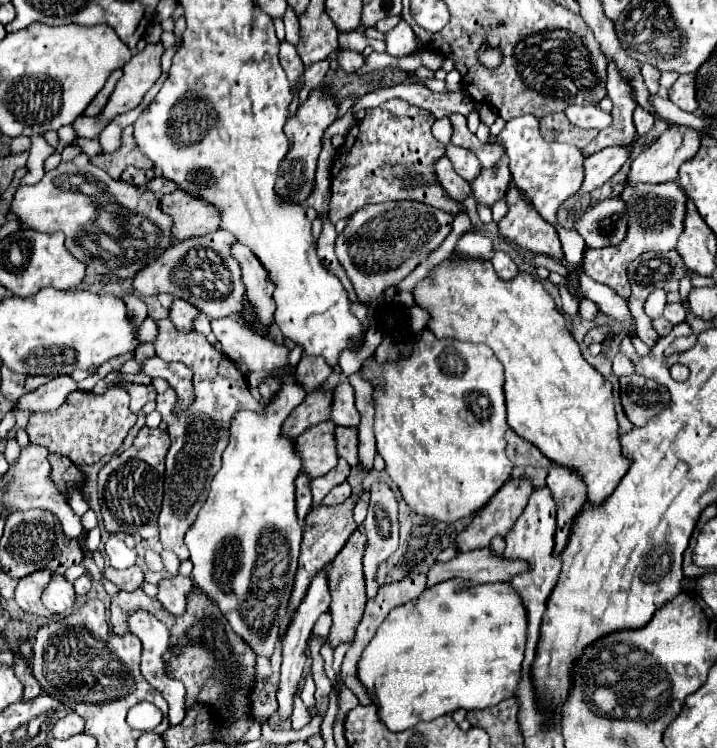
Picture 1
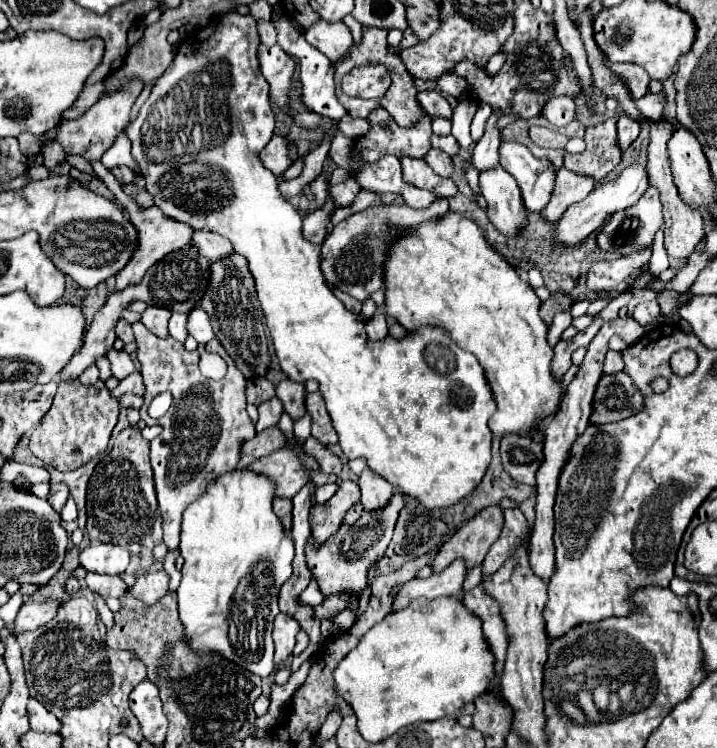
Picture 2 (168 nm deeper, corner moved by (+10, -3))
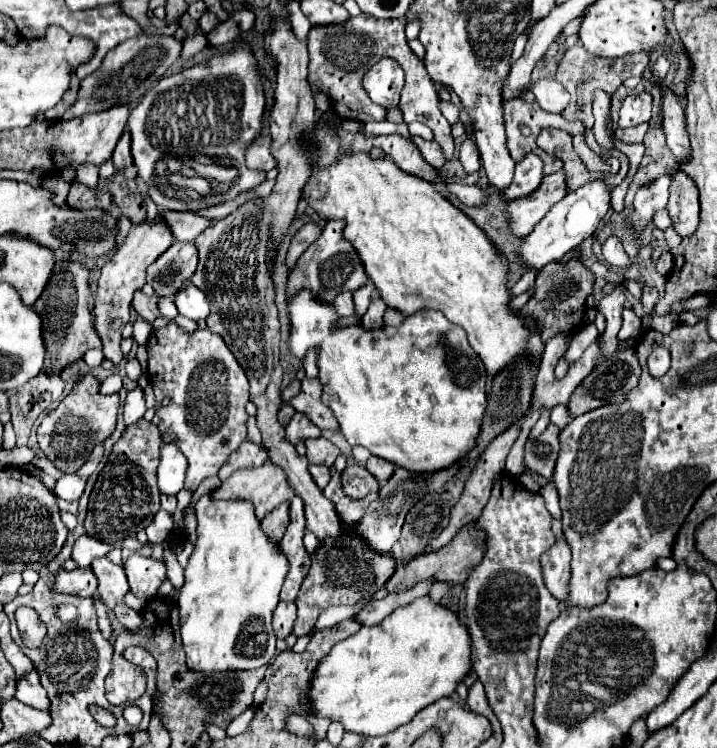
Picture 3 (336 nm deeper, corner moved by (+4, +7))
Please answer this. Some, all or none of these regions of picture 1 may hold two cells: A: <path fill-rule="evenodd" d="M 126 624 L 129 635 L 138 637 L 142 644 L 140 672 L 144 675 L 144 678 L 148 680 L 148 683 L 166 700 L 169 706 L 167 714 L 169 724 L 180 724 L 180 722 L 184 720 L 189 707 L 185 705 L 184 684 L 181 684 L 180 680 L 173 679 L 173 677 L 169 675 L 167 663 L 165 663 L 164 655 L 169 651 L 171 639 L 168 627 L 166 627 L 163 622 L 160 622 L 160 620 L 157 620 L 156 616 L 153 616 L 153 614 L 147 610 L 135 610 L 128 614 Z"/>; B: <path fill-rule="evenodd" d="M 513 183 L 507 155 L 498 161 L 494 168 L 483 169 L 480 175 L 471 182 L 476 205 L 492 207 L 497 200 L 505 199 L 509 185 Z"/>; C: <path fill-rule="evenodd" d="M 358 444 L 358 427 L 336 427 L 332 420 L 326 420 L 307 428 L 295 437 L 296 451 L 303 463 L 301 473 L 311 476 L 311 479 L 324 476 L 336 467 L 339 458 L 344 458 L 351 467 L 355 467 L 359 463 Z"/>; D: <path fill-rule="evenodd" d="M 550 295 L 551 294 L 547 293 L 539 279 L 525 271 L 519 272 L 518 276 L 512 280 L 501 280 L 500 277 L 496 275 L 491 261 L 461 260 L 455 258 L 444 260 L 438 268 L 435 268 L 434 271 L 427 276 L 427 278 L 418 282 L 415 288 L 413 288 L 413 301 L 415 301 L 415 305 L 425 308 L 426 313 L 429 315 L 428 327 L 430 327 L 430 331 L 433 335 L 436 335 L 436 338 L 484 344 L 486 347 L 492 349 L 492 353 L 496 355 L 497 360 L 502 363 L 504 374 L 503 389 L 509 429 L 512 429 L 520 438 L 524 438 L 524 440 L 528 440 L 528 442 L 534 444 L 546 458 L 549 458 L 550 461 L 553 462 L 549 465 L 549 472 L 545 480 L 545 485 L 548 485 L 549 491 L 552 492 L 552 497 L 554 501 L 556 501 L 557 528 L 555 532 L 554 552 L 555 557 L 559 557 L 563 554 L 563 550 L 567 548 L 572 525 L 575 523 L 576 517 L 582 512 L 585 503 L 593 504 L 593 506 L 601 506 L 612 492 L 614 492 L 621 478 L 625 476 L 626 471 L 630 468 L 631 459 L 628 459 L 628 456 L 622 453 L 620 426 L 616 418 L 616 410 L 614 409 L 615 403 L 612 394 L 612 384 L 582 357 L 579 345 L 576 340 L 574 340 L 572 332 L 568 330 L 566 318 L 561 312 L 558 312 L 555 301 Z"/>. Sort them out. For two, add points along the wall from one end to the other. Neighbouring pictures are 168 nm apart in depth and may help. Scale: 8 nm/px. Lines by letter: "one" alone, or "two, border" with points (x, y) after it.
A: one
B: one
C: two, border (337, 427), (334, 435), (336, 451), (339, 457)
D: two, border (553, 463), (573, 471), (580, 478), (584, 485), (584, 495), (587, 502)

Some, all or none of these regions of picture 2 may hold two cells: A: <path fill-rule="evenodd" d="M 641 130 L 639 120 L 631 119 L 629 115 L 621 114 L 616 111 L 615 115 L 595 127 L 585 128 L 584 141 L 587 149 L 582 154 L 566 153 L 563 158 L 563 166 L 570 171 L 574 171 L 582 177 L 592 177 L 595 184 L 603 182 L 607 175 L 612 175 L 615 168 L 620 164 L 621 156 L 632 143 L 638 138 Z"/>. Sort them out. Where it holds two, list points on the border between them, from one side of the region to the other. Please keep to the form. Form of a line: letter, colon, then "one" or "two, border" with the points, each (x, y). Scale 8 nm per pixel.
A: two, border (620, 115), (615, 122), (615, 139), (622, 152)

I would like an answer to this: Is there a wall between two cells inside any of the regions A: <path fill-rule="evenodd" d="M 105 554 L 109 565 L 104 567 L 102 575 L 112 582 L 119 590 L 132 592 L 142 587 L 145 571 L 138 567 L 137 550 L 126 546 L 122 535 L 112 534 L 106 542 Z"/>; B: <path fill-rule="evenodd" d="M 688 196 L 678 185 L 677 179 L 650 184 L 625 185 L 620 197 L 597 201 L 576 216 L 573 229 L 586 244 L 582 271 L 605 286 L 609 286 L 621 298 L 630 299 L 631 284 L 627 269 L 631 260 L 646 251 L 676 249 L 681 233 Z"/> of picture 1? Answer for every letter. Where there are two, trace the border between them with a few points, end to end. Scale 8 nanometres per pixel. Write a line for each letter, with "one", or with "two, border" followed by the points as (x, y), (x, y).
A: two, border (135, 565), (124, 569), (108, 566)
B: two, border (620, 197), (626, 206), (627, 215), (624, 237), (615, 245), (597, 248), (586, 247)

